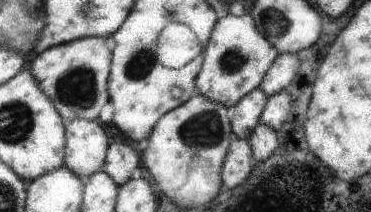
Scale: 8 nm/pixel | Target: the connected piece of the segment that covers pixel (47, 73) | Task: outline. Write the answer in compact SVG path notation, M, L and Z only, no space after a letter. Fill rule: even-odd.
M91 35L75 39L41 53L33 63L33 73L41 83L41 89L49 93L49 97L65 117L65 125L75 119L99 121L103 105L109 105L111 101L109 81L113 73L113 51L109 49L105 37Z

